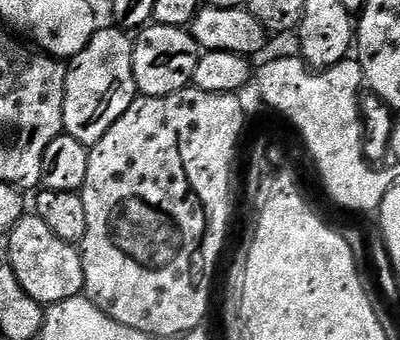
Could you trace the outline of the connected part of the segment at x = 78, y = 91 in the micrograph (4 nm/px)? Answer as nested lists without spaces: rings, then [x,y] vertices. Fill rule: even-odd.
[[[98,29],[90,43],[71,59],[65,71],[64,133],[90,148],[107,136],[107,128],[111,128],[139,96],[133,71],[134,39],[128,38],[130,35],[124,29],[112,29]]]

